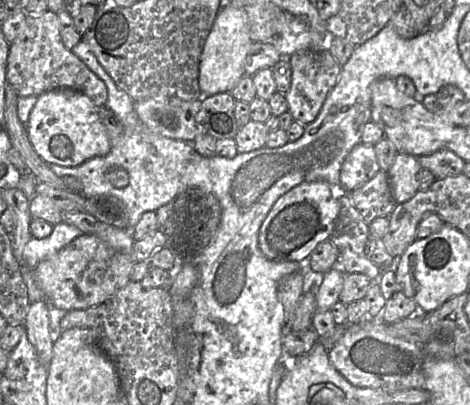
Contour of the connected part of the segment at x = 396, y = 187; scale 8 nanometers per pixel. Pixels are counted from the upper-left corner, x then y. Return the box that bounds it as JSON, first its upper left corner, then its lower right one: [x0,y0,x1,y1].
[387,153,422,204]

